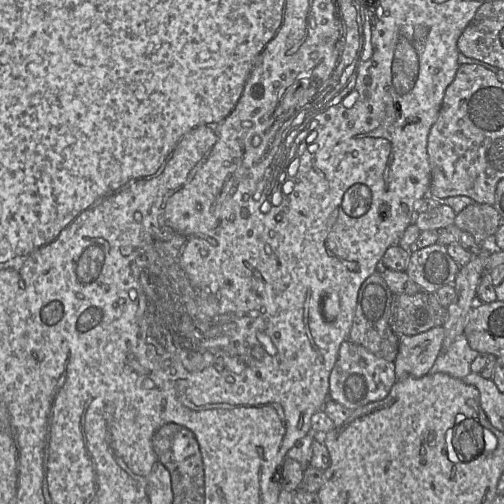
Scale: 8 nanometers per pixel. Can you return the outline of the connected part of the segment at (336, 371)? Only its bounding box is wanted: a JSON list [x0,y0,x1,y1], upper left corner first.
[329,341,397,410]

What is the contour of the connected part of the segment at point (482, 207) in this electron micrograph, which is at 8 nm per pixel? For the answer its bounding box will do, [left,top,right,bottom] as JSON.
[454,203,502,242]

